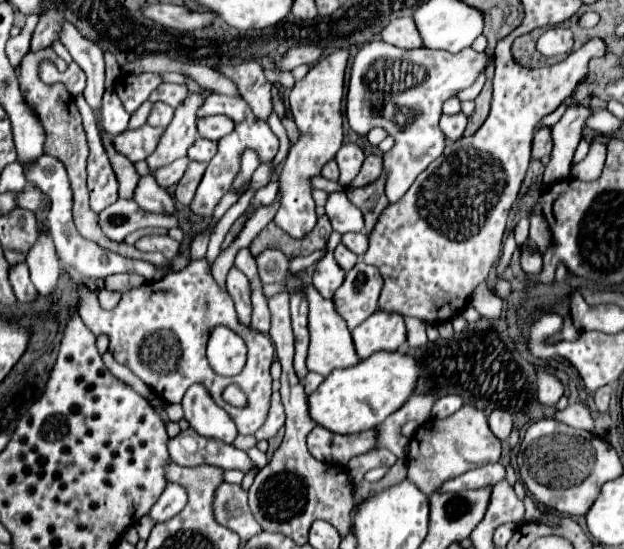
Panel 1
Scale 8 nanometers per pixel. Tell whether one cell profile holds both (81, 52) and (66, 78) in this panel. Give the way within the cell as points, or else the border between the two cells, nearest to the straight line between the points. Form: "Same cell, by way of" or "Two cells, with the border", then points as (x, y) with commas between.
Two cells, with the border (73, 62), (76, 62), (82, 68), (82, 71), (86, 74), (87, 77), (86, 88), (83, 90), (83, 94)

